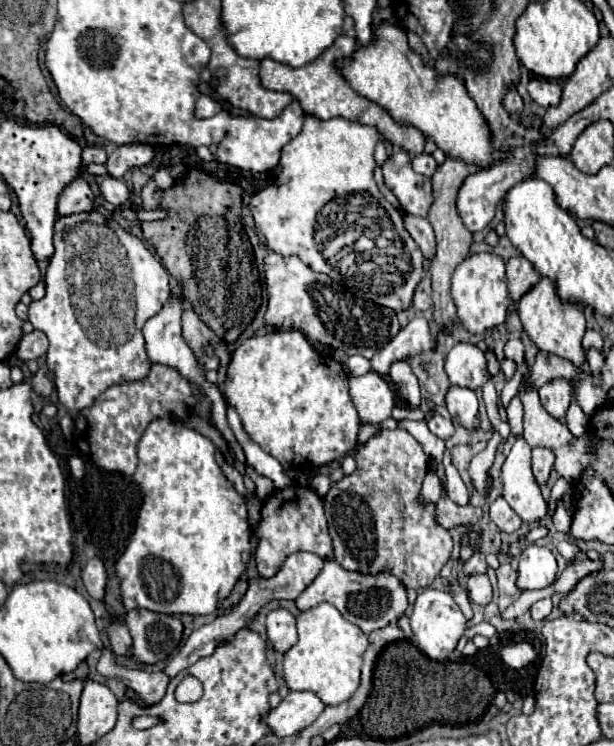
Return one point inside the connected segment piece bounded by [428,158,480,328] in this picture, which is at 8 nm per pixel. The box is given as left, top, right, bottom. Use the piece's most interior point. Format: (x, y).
(453, 241)

